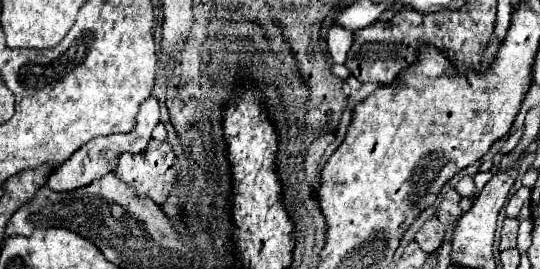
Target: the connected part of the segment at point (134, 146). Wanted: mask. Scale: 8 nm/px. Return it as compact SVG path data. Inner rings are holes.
M148 97L140 105L140 111L136 115L136 125L134 125L134 129L130 133L92 139L88 145L78 149L68 161L64 161L56 171L52 171L52 175L48 177L48 187L54 189L54 191L74 191L74 189L80 189L80 187L90 185L92 181L104 177L106 173L110 173L116 167L116 161L118 161L118 157L122 153L140 153L140 151L146 149L148 141L152 139L152 129L158 125L158 121L160 121L158 101L154 97Z

